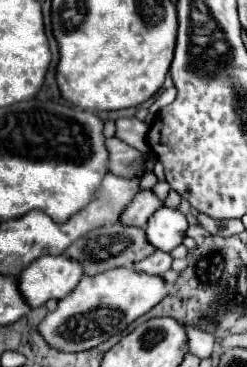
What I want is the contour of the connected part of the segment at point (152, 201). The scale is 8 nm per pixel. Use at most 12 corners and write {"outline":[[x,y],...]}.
{"outline":[[141,190],[123,212],[121,222],[145,228],[163,202]]}

